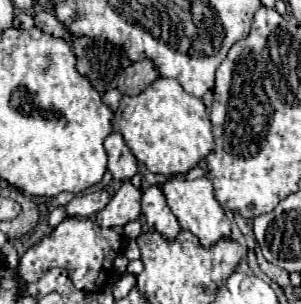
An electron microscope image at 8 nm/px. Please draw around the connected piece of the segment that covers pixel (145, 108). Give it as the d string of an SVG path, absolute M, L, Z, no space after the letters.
M158 77L138 95L124 95L114 115L114 129L122 133L134 157L152 173L182 175L214 147L212 123L202 99L188 95L176 79Z

